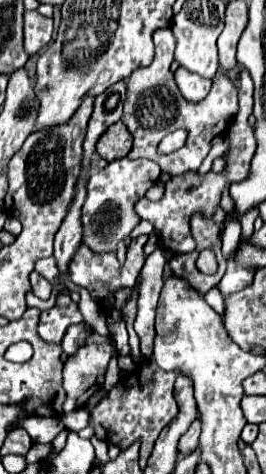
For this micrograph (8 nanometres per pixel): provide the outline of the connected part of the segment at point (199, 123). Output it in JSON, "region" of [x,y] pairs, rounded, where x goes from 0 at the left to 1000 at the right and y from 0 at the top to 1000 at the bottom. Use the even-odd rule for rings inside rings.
{"region":[[[639,57],[594,61],[579,70],[579,95],[586,95],[586,120],[579,120],[571,137],[549,146],[504,150],[474,175],[481,196],[474,196],[474,213],[466,213],[459,259],[481,268],[481,276],[504,289],[504,310],[481,323],[481,335],[549,331],[602,348],[624,344],[624,361],[647,373],[662,373],[662,369],[692,369],[707,361],[737,361],[752,352],[752,344],[774,335],[774,327],[789,323],[797,293],[820,285],[842,285],[857,276],[857,251],[880,251],[880,243],[895,234],[895,209],[887,209],[895,188],[850,154],[820,154],[805,162],[797,188],[774,200],[774,209],[744,213],[744,217],[707,217],[677,200],[662,171],[654,171],[654,154],[639,150],[639,137],[654,129],[654,103],[662,103],[662,82],[647,74],[647,61]],[[669,268],[707,272],[699,306],[632,327],[594,323],[602,293]]]}

